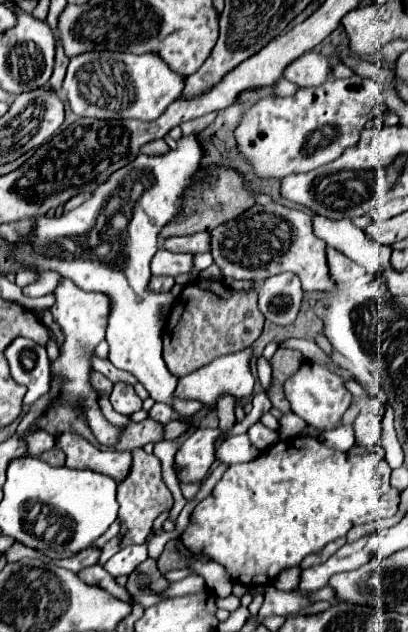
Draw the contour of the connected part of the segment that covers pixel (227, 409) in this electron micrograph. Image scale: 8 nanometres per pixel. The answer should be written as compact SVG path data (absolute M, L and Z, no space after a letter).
M222 397L218 417L220 417L220 423L222 423L222 425L220 425L222 435L224 435L224 439L226 439L226 437L228 437L228 431L234 427L232 423L236 421L236 415L234 415L234 401L232 401L232 397Z

